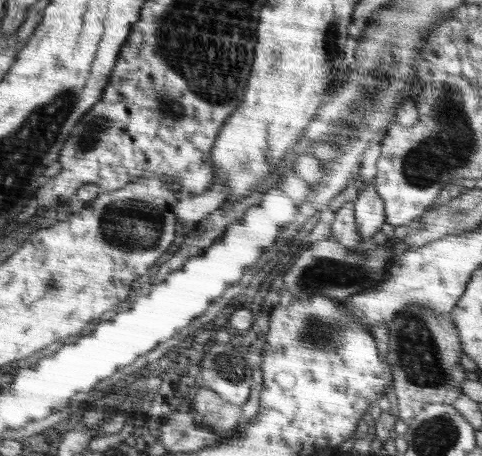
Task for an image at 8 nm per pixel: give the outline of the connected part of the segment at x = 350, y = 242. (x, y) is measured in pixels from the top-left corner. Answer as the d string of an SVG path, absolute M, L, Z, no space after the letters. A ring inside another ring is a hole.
M354 202L342 204L335 212L332 222L332 239L350 251L361 251L361 243L355 226Z

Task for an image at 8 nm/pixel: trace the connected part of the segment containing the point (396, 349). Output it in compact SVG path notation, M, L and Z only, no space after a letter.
M409 306L400 312L388 329L388 357L390 373L394 379L396 402L398 402L398 420L403 420L407 425L414 420L422 406L436 403L451 405L462 394L462 382L466 382L466 368L460 365L460 356L465 354L456 333L456 325L451 314L437 314L433 310L421 306Z

